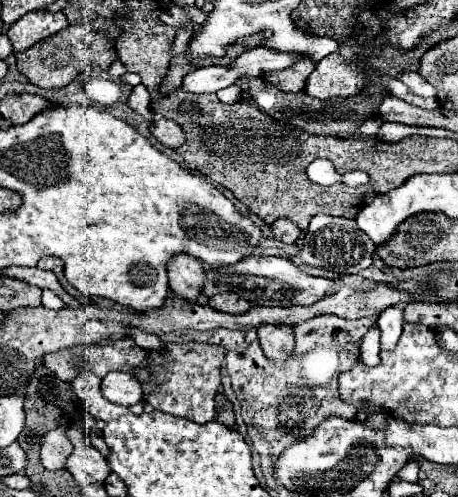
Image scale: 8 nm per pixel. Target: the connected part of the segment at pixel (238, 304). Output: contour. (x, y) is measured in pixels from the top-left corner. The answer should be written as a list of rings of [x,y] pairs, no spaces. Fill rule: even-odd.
[[[225,291],[225,293],[217,293],[209,299],[209,307],[223,311],[223,313],[233,313],[233,315],[241,315],[247,309],[251,309],[251,303],[241,299],[237,293],[233,291]]]

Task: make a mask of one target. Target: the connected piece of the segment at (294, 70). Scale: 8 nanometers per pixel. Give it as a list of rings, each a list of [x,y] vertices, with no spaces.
[[[299,59],[299,63],[295,63],[295,67],[287,67],[283,71],[271,71],[265,75],[265,79],[287,93],[299,93],[305,89],[305,81],[311,75],[315,63],[311,63],[309,59]]]

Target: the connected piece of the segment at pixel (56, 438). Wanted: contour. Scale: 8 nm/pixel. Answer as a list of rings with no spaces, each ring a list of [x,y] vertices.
[[[53,429],[43,437],[41,463],[45,469],[65,469],[67,457],[73,453],[73,445],[65,435],[65,429]]]

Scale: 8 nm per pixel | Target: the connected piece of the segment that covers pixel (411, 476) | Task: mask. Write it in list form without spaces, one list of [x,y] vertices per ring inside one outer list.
[[[411,459],[401,471],[399,471],[399,477],[401,479],[407,479],[407,481],[419,481],[419,463],[415,459]]]

